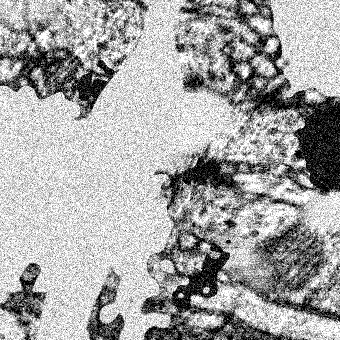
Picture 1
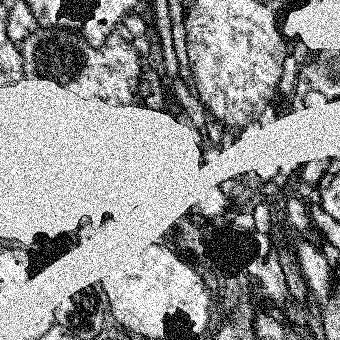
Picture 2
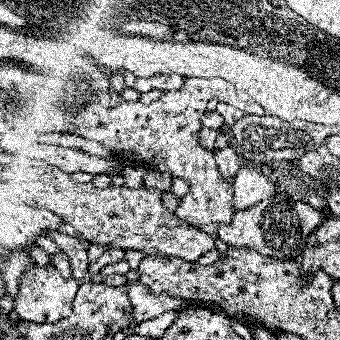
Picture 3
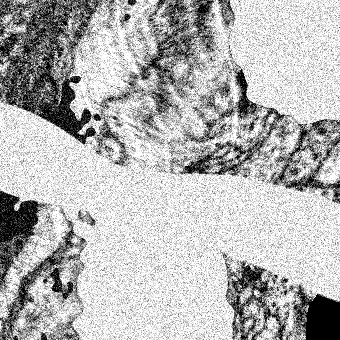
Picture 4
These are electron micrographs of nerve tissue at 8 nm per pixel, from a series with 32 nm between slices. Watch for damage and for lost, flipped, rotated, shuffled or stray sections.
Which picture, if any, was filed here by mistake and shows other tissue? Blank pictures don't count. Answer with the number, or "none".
2

